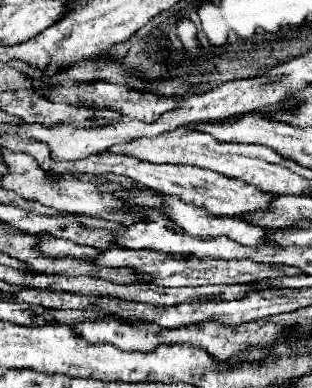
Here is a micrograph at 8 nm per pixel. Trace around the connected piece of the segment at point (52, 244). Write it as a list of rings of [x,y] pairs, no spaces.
[[[38,235],[40,237],[40,249],[48,253],[50,257],[78,257],[78,259],[92,259],[96,257],[98,249],[84,247],[68,239],[56,239],[50,235]]]

